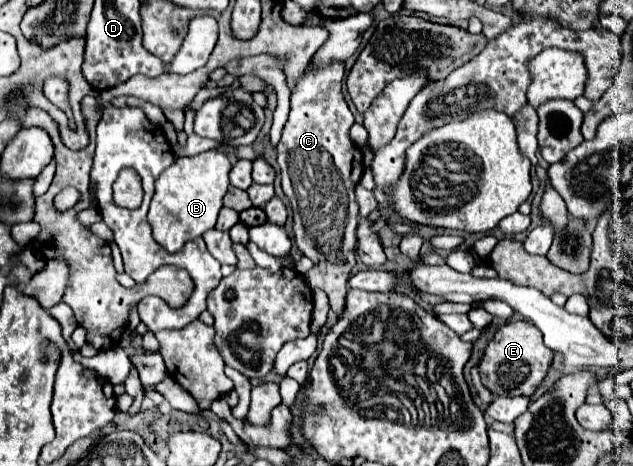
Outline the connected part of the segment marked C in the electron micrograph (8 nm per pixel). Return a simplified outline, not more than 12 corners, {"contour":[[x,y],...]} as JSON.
{"contour":[[343,64],[291,90],[277,144],[305,274],[341,318],[361,148]]}

